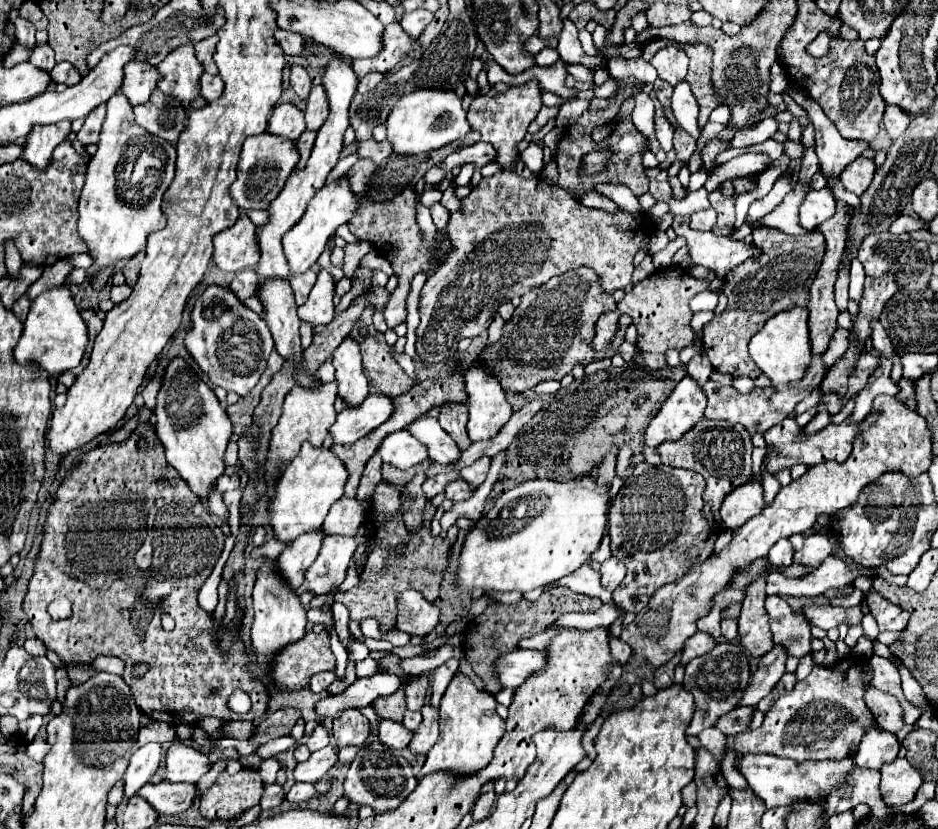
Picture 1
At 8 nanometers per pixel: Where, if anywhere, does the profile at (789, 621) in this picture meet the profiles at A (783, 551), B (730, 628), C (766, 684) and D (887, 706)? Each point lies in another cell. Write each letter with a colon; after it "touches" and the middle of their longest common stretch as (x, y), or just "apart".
A: apart
B: apart
C: touches (784, 647)
D: apart

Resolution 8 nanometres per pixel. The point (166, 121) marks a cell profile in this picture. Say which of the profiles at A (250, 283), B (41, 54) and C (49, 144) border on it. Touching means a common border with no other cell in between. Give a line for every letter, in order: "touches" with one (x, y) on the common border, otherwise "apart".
A: apart
B: apart
C: apart

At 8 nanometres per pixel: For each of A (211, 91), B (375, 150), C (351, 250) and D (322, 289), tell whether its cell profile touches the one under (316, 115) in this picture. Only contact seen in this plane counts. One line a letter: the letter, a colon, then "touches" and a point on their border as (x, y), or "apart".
A: apart
B: apart
C: apart
D: apart

